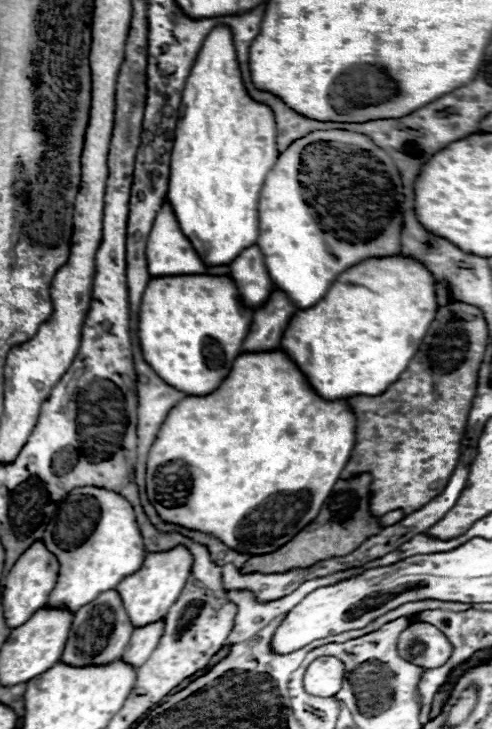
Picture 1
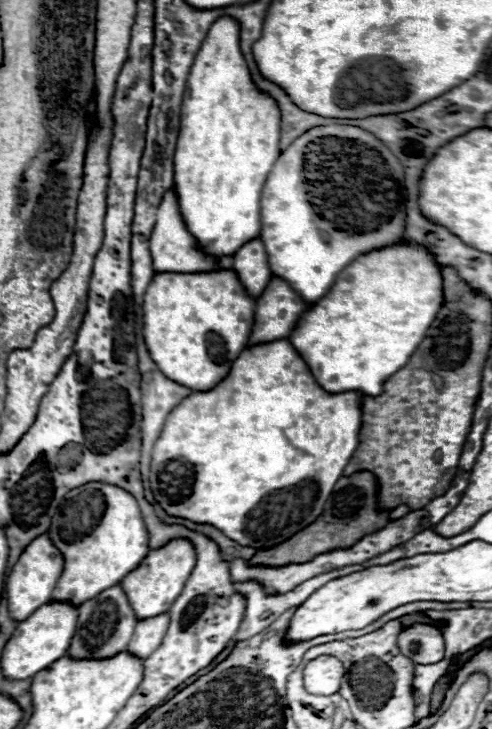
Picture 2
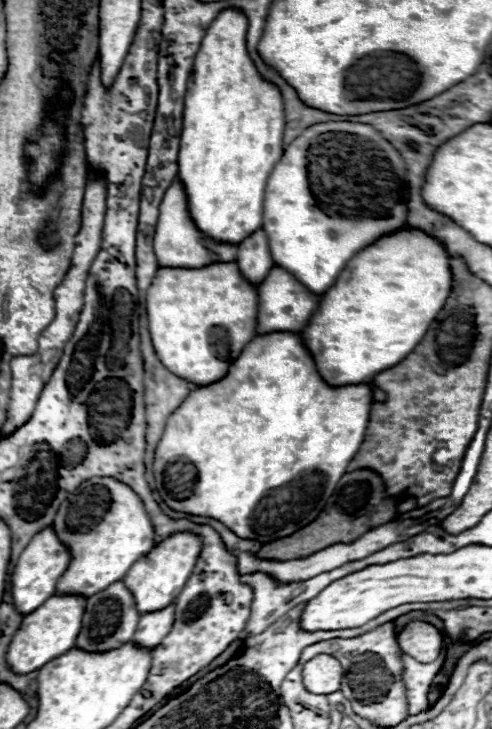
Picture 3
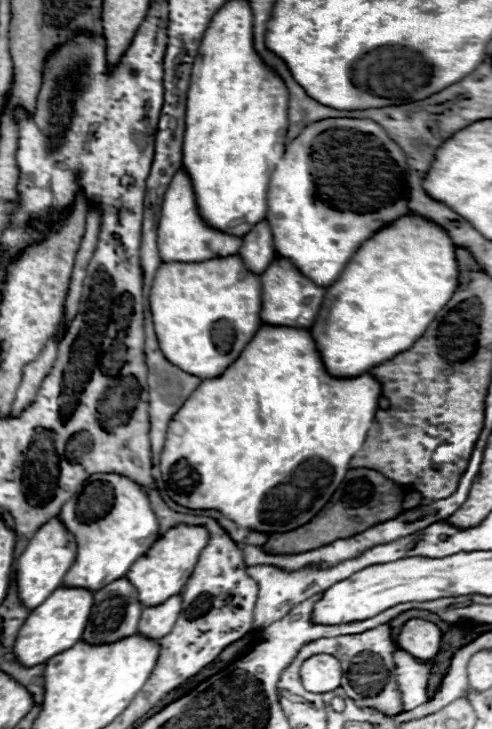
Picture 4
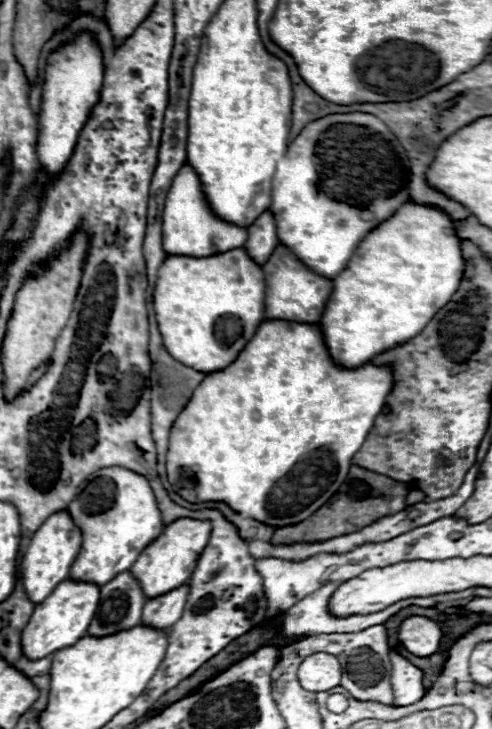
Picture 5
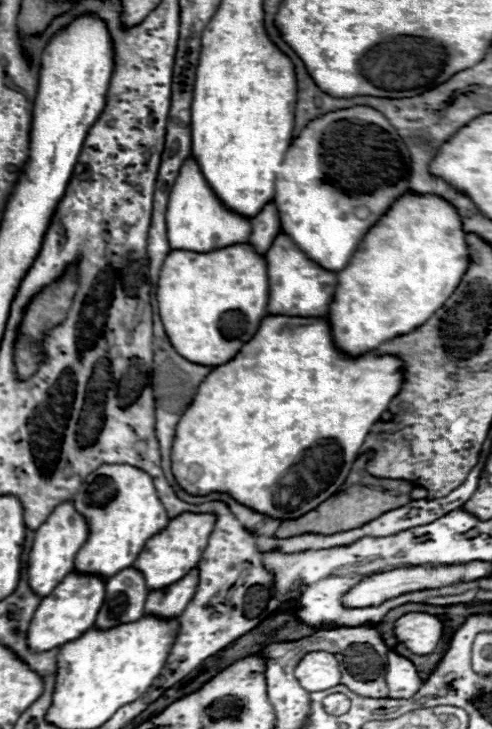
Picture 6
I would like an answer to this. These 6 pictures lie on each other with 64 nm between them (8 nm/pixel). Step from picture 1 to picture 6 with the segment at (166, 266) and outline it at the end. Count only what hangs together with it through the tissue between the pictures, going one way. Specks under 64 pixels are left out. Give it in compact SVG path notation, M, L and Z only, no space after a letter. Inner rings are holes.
M188 158L184 168L180 168L176 184L172 186L172 196L168 198L168 240L172 240L172 250L210 252L216 248L248 242L250 234L250 218L240 216L224 206L208 186L198 162L194 158Z

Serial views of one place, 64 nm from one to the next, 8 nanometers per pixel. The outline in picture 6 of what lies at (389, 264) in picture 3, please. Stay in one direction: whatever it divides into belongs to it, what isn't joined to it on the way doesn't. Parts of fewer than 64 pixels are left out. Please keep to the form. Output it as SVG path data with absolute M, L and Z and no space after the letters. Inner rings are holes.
M406 192L394 200L388 212L366 232L358 250L352 254L352 260L344 270L338 272L340 284L336 286L336 300L332 300L332 308L328 312L328 320L332 326L334 342L348 354L364 354L374 350L384 340L392 340L392 336L400 336L420 326L460 284L464 272L468 270L468 246L466 232L462 230L462 220L456 208L434 194L418 194Z

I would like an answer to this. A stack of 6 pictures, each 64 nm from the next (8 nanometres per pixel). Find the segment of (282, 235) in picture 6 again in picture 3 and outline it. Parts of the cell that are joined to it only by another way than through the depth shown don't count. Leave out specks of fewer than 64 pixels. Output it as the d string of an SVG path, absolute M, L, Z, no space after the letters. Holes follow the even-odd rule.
M270 268L268 276L264 278L264 282L258 288L260 292L260 324L256 326L258 334L264 332L286 332L286 330L302 330L310 316L316 312L318 304L320 304L320 296L310 292L302 282L298 282L290 272L286 272L284 268Z

